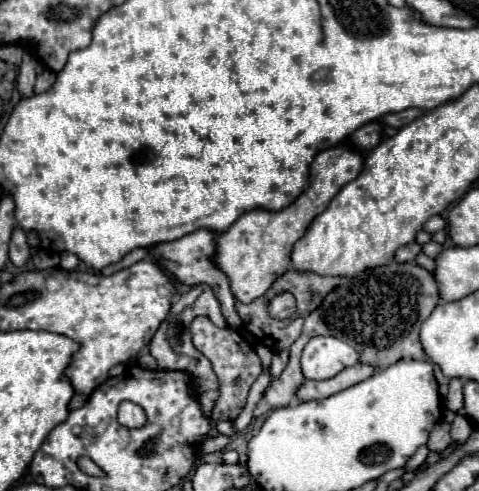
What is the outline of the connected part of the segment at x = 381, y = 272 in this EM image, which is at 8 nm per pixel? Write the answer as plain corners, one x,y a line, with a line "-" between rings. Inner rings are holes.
390,262
378,268
364,270
362,274
342,280
338,288
334,288
322,304
310,312
304,320
304,328
300,338
290,346
290,362
278,378
272,378
268,388
262,394
262,400
254,408
254,416
262,416
274,408
290,406
294,400
294,392
302,386
304,376
300,370
300,354
306,342
314,336
334,336
342,338
360,354
362,364
370,364
376,370
384,370
398,360
416,358
426,360
424,350
420,346
420,326
430,316
434,306
440,302
440,294
436,288
434,276
416,266
416,264
400,264

